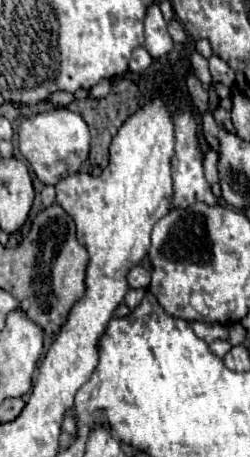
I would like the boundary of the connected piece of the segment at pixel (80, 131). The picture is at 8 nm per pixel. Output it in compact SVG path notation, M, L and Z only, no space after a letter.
M66 107L48 113L38 113L22 119L18 127L18 149L28 159L36 177L46 185L56 185L60 179L76 173L90 151L90 131L86 121Z

